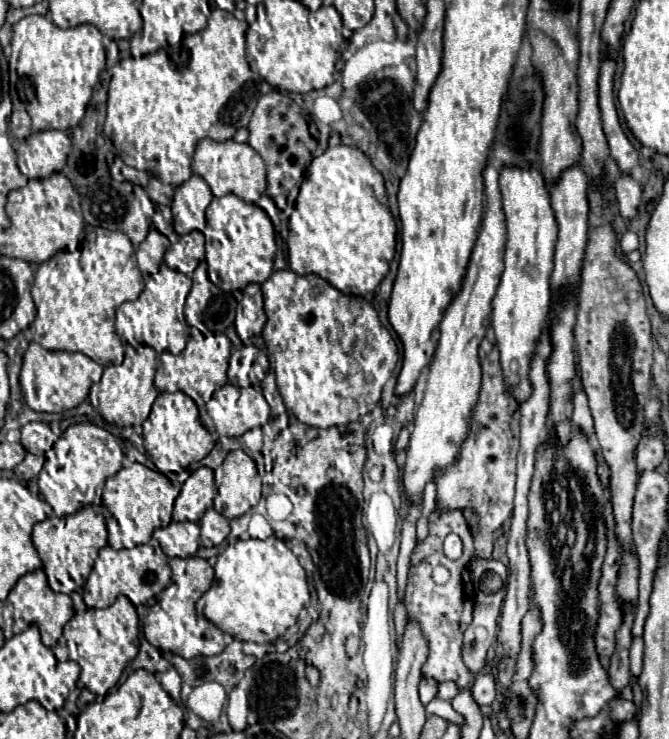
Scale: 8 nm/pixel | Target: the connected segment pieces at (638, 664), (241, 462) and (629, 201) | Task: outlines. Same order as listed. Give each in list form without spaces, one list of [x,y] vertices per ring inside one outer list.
[[[634,638],[632,648],[630,648],[630,672],[632,672],[632,676],[640,676],[640,672],[642,672],[642,652],[644,652],[642,638]]]
[[[232,450],[224,464],[224,480],[214,498],[214,509],[226,518],[238,518],[260,500],[262,482],[254,460],[244,450]]]
[[[622,172],[614,184],[614,190],[616,190],[616,204],[618,204],[620,214],[624,218],[634,218],[640,204],[640,196],[642,196],[640,184],[632,178],[632,174],[624,176]]]

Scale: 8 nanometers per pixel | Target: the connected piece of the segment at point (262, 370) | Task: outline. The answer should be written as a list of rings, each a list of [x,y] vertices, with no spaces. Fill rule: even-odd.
[[[242,345],[231,353],[227,370],[228,383],[239,388],[259,384],[269,368],[267,356],[253,345]]]

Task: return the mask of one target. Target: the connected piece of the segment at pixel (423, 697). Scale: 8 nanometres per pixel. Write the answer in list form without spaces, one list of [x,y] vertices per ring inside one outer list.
[[[422,678],[418,686],[419,698],[423,704],[428,704],[436,697],[438,684],[432,678]]]

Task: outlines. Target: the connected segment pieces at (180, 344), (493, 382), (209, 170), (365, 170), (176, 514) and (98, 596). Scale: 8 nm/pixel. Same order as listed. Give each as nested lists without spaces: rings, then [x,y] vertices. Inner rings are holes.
[[[162,264],[154,276],[146,278],[144,290],[138,296],[138,300],[124,302],[118,306],[115,314],[118,336],[126,340],[130,346],[138,342],[138,344],[148,344],[158,354],[162,352],[180,354],[188,342],[189,326],[185,321],[184,306],[190,288],[192,288],[192,280],[186,274],[180,274],[168,268],[166,264]]]
[[[492,342],[490,354],[480,362],[482,366],[482,384],[480,394],[476,400],[476,408],[472,410],[472,428],[468,430],[468,436],[464,438],[464,444],[460,446],[460,456],[456,458],[456,464],[444,472],[438,480],[438,506],[440,508],[458,508],[472,506],[480,514],[480,534],[474,540],[476,554],[480,558],[490,558],[492,554],[492,538],[494,530],[500,528],[500,524],[512,514],[512,502],[514,502],[514,484],[516,484],[516,456],[520,448],[520,404],[508,396],[508,384],[504,384],[504,372],[500,372],[500,352],[496,348],[496,342]]]
[[[204,138],[202,142],[198,142],[196,154],[192,158],[192,172],[206,180],[206,184],[210,186],[214,196],[236,194],[240,200],[254,204],[254,202],[258,202],[258,198],[266,190],[266,164],[264,164],[264,160],[248,144],[238,144],[234,140],[214,142],[210,138]]]
[[[354,146],[328,148],[312,160],[306,178],[300,186],[295,203],[301,220],[289,220],[288,266],[296,274],[318,274],[342,294],[366,296],[378,288],[390,268],[390,258],[396,252],[396,222],[388,208],[388,196],[382,174],[372,166],[370,158]]]
[[[198,468],[184,482],[174,503],[172,519],[178,522],[198,522],[212,506],[214,492],[214,472],[210,468]]]
[[[144,544],[142,550],[136,546],[132,550],[114,550],[104,546],[98,552],[94,568],[84,584],[84,602],[88,608],[108,608],[120,594],[128,596],[138,610],[144,610],[148,600],[160,594],[170,584],[170,566],[168,556],[156,544]]]

